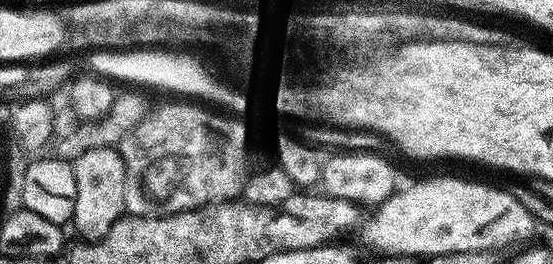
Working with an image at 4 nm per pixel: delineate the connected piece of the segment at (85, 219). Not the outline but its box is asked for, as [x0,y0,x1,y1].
[71,146,126,240]

